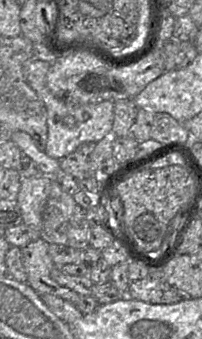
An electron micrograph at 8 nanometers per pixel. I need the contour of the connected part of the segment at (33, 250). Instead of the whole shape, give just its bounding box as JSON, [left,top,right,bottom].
[21,238,81,304]

